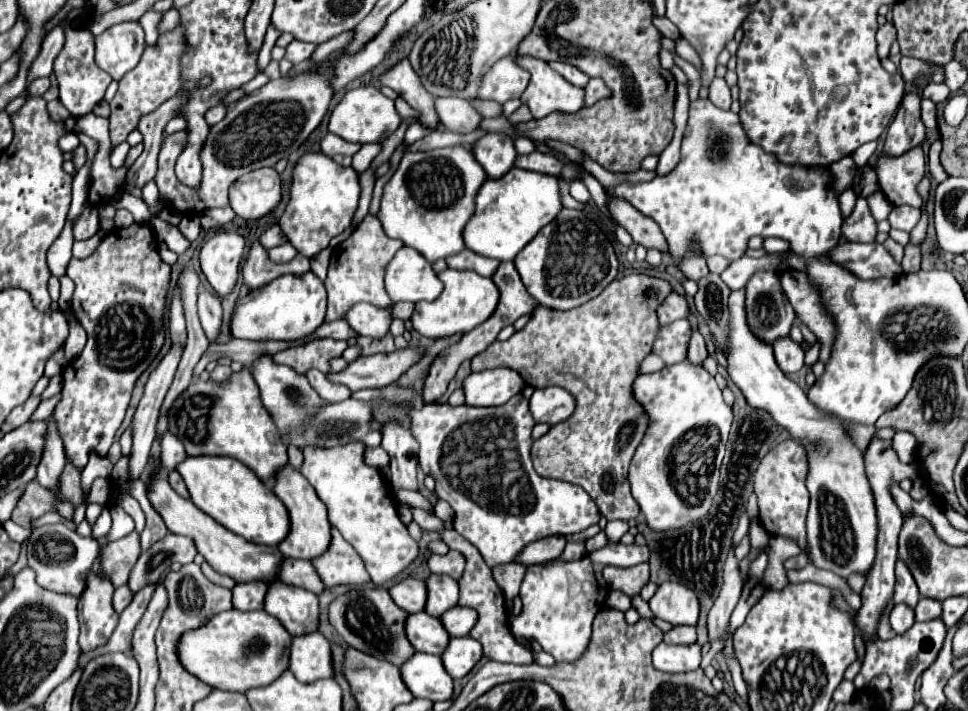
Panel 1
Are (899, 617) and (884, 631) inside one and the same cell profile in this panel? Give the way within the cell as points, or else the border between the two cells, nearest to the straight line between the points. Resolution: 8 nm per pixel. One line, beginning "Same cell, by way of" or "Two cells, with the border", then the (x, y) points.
Two cells, with the border (894, 605), (893, 610), (889, 613), (888, 620), (891, 629), (893, 629), (893, 631), (896, 634)

